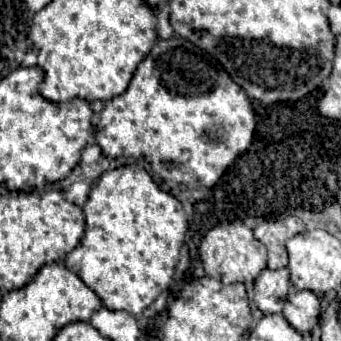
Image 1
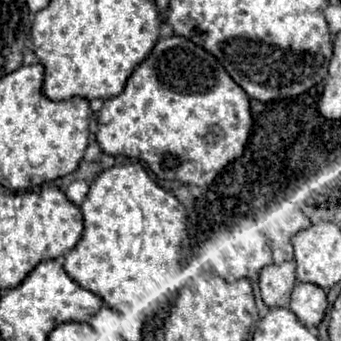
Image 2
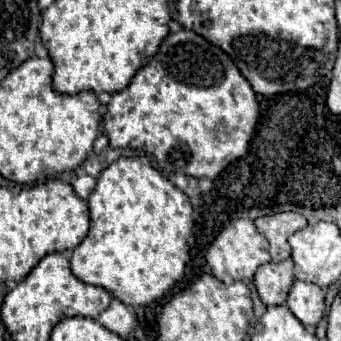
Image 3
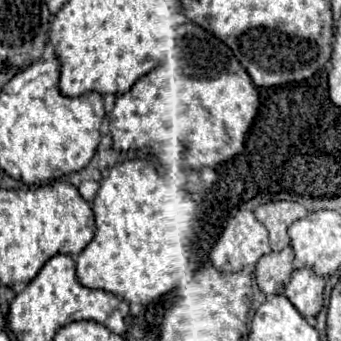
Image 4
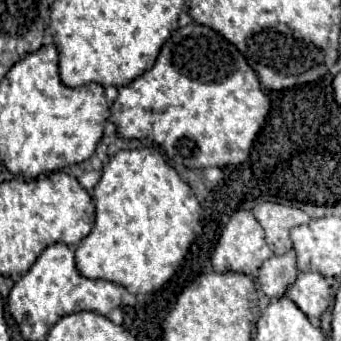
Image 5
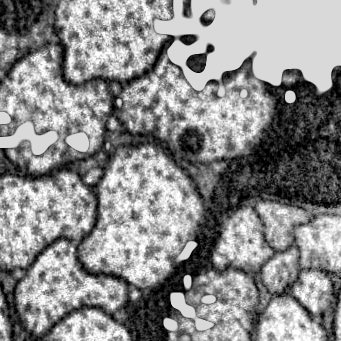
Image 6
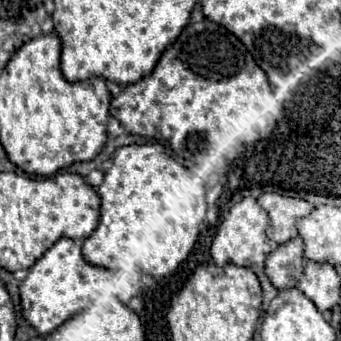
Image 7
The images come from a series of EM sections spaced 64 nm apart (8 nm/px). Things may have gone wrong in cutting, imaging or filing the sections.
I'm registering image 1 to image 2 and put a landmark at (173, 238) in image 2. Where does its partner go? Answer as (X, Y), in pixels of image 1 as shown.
(177, 235)

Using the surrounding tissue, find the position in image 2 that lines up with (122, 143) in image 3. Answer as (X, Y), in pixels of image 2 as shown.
(118, 146)

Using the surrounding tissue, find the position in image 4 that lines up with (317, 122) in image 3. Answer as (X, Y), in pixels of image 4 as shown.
(316, 118)

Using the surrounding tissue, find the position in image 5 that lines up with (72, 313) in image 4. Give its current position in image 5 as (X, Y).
(70, 306)

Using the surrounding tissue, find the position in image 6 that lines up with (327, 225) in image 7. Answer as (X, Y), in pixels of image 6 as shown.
(326, 231)

